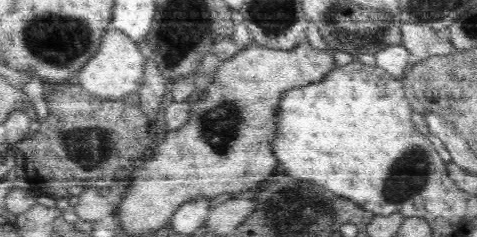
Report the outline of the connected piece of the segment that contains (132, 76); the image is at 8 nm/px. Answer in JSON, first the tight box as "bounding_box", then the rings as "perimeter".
{"bounding_box":[72,29,146,100],"perimeter":[[[115,29],[107,31],[102,36],[100,50],[95,52],[94,58],[91,58],[82,69],[72,76],[74,84],[82,86],[84,90],[94,96],[100,96],[100,99],[116,100],[133,93],[142,85],[146,60],[138,46],[139,42],[132,42],[121,31]]]}

